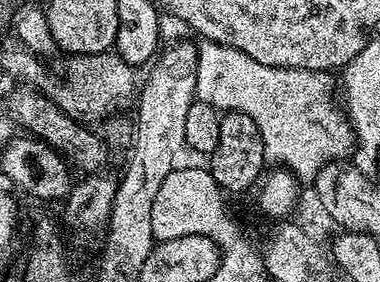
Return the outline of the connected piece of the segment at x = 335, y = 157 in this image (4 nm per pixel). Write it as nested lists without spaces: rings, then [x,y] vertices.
[[[209,41],[199,42],[197,49],[197,98],[222,113],[248,113],[256,121],[256,129],[260,129],[271,164],[281,165],[300,181],[312,181],[325,163],[345,160],[353,152],[354,130],[336,98],[335,80],[333,83],[327,72],[260,65],[240,49]]]

